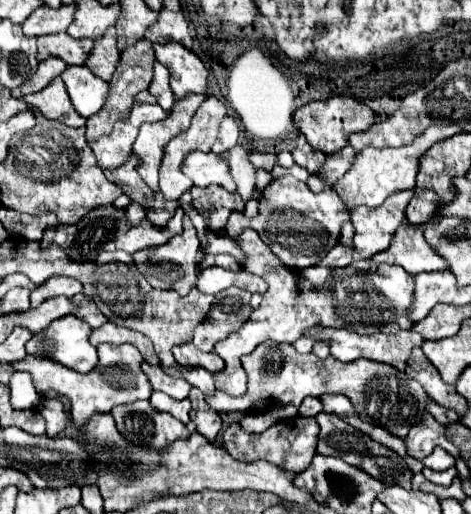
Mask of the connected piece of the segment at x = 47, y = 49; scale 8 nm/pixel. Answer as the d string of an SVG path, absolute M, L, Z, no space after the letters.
M53 33L41 35L37 39L39 45L39 59L59 57L67 65L83 65L93 49L93 41L89 39L73 39L67 33Z

